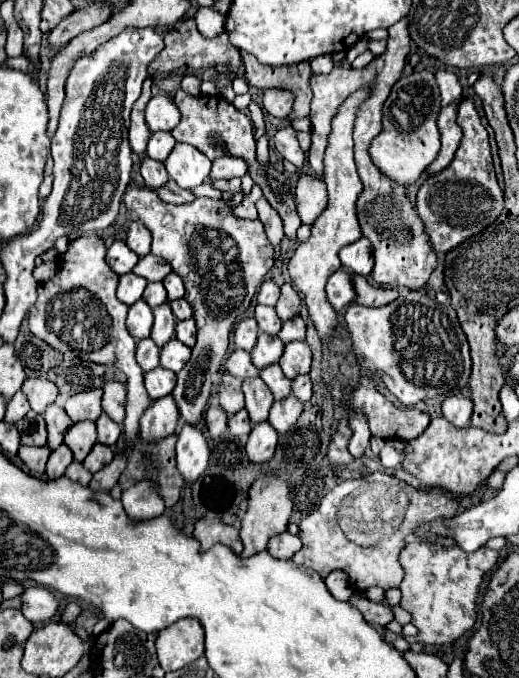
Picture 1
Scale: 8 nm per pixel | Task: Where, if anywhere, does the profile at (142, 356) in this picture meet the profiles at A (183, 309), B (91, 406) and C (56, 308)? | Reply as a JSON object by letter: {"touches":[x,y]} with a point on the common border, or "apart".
{"A":"apart","B":"apart","C":{"touches":[136,359]}}

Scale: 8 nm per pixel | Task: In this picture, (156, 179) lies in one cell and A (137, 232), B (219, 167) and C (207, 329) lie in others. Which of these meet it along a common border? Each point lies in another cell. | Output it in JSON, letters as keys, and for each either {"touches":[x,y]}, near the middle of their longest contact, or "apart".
{"A":"apart","B":"apart","C":{"touches":[149,188]}}

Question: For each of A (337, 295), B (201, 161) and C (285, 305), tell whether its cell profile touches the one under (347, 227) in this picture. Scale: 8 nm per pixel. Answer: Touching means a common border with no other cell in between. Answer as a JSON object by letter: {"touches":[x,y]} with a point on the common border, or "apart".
{"A":{"touches":[326,292]},"B":"apart","C":{"touches":[297,291]}}

